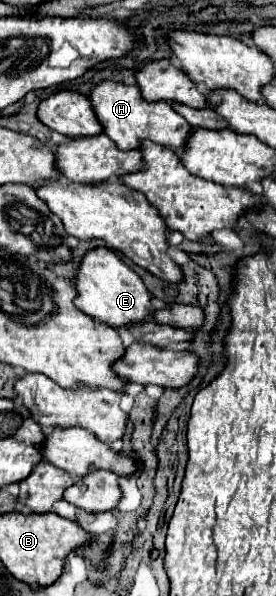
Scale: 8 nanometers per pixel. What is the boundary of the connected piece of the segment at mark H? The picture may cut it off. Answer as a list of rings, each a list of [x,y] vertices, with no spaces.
[[[102,80],[90,90],[90,102],[96,112],[98,122],[102,124],[102,132],[116,142],[120,150],[132,150],[138,148],[140,140],[152,140],[164,146],[182,148],[186,142],[186,136],[190,134],[190,126],[182,116],[168,104],[168,102],[148,102],[142,98],[138,86],[128,86],[122,82]]]

